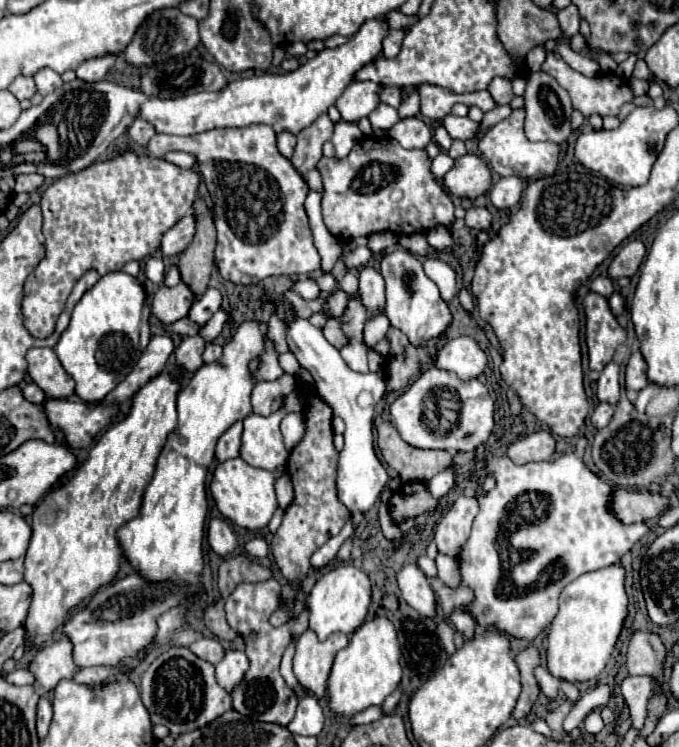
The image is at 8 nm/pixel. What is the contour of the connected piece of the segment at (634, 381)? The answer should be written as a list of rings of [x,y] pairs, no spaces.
[[[640,352],[630,356],[630,362],[626,366],[626,390],[628,392],[638,392],[642,388],[646,388],[648,380],[646,380],[646,362],[642,358]]]

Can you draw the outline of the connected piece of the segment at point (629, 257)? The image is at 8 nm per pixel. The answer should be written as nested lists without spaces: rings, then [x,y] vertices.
[[[632,240],[622,246],[618,256],[610,262],[608,274],[612,280],[618,280],[622,276],[634,276],[646,256],[646,246],[638,240]]]

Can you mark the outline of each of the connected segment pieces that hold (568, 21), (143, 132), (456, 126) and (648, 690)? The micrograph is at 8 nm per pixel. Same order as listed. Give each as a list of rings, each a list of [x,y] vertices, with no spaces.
[[[570,4],[568,8],[556,12],[558,16],[558,22],[560,22],[560,30],[562,30],[562,36],[566,40],[570,40],[574,34],[578,34],[578,26],[580,26],[580,14],[578,14],[578,8],[574,4]]]
[[[136,118],[136,120],[132,122],[128,134],[130,134],[130,140],[132,140],[134,144],[144,146],[144,144],[156,134],[156,130],[154,130],[154,126],[150,126],[150,122],[146,122],[144,118]]]
[[[448,114],[442,120],[442,126],[448,130],[448,134],[452,138],[458,138],[458,140],[476,138],[478,136],[478,128],[480,128],[478,122],[472,122],[470,118],[458,118],[458,116],[452,116],[452,114]]]
[[[626,676],[622,682],[622,696],[630,708],[630,718],[632,718],[632,728],[642,730],[644,720],[646,720],[646,704],[652,694],[652,678],[648,676]]]

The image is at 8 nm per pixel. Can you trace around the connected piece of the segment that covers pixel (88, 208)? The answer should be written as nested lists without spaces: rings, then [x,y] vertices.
[[[126,152],[124,156],[96,162],[76,174],[68,174],[60,180],[56,180],[42,196],[42,212],[44,202],[64,208],[66,220],[60,222],[60,218],[54,218],[52,222],[44,220],[44,236],[46,236],[46,258],[36,266],[36,270],[28,276],[24,284],[24,300],[22,300],[22,314],[24,324],[30,334],[38,338],[46,338],[54,332],[56,320],[60,312],[64,310],[66,298],[78,278],[90,270],[96,268],[102,274],[122,270],[122,266],[130,260],[144,260],[150,258],[150,254],[156,254],[160,250],[160,240],[166,230],[170,230],[180,218],[186,216],[186,212],[192,212],[194,200],[198,196],[200,186],[200,174],[194,170],[178,168],[162,158],[154,156],[138,156],[134,152]]]

